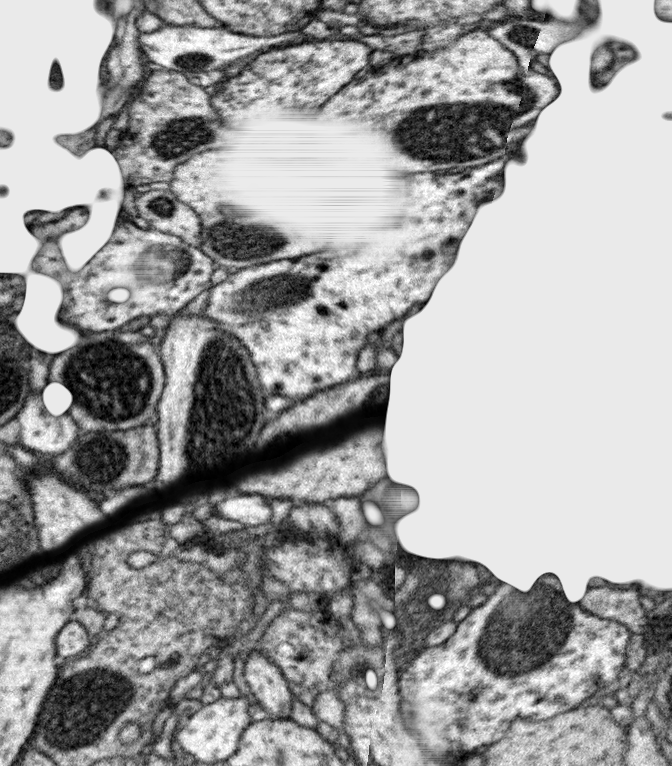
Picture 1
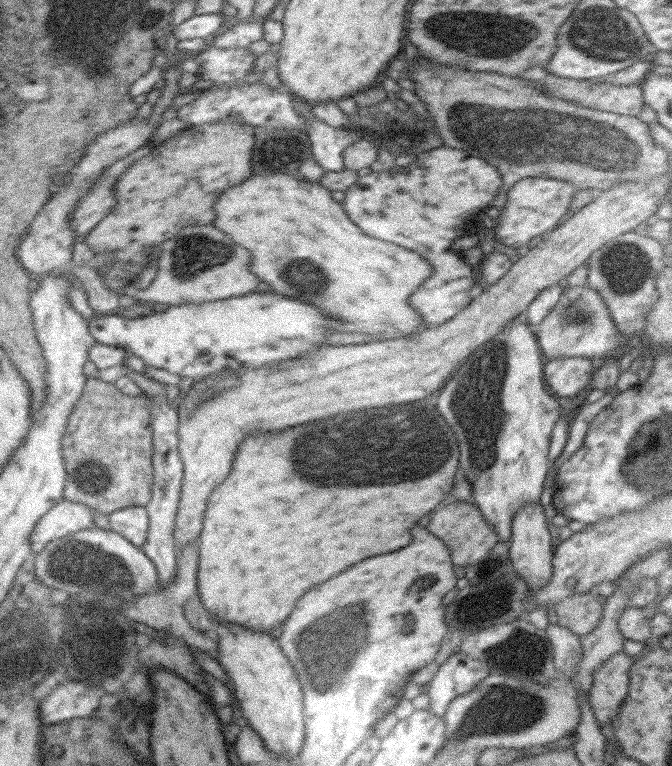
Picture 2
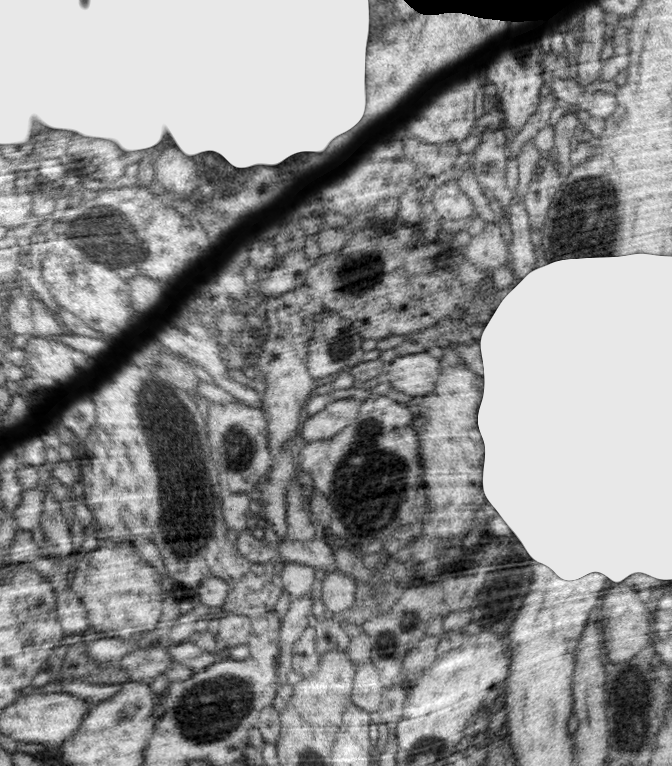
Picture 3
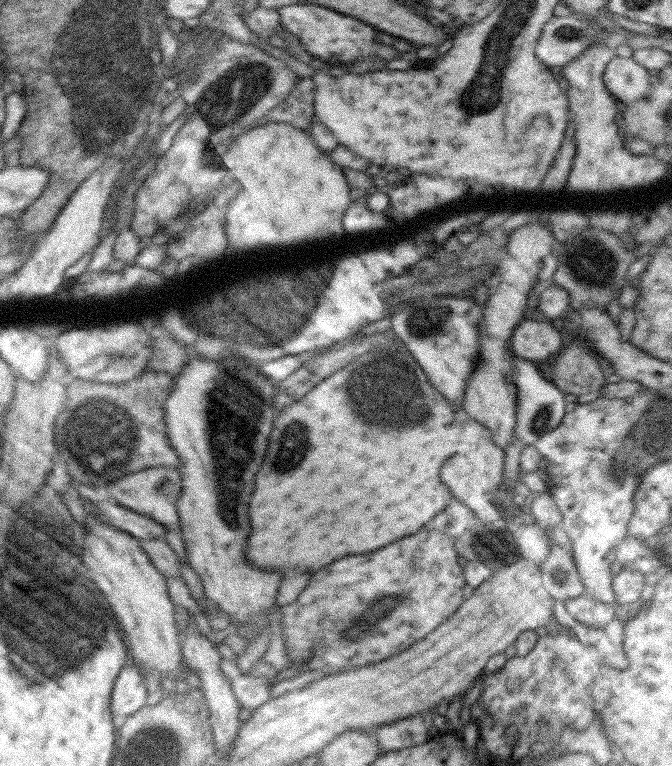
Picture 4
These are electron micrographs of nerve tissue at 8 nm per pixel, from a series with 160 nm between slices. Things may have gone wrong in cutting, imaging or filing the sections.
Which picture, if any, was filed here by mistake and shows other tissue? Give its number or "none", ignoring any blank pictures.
3

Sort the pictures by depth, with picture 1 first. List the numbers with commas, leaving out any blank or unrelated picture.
1, 4, 2

